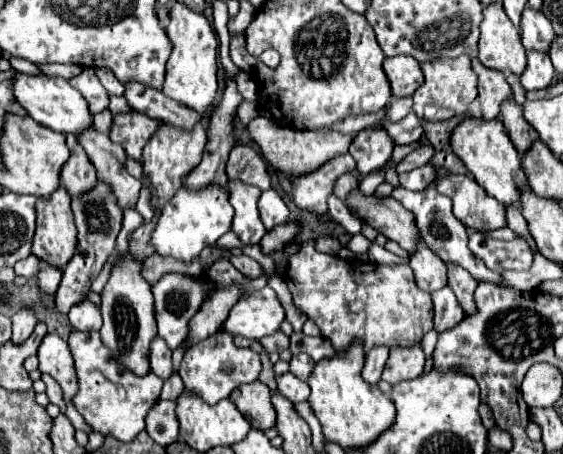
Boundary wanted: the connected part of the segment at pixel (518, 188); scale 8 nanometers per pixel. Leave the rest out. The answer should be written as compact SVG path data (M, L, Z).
M466 118L450 138L450 144L458 158L464 162L468 172L474 176L474 180L486 190L488 196L496 198L500 204L510 206L520 202L520 192L530 188L526 174L520 166L520 154L516 152L514 144L510 142L504 126L500 120L486 122L482 118Z

